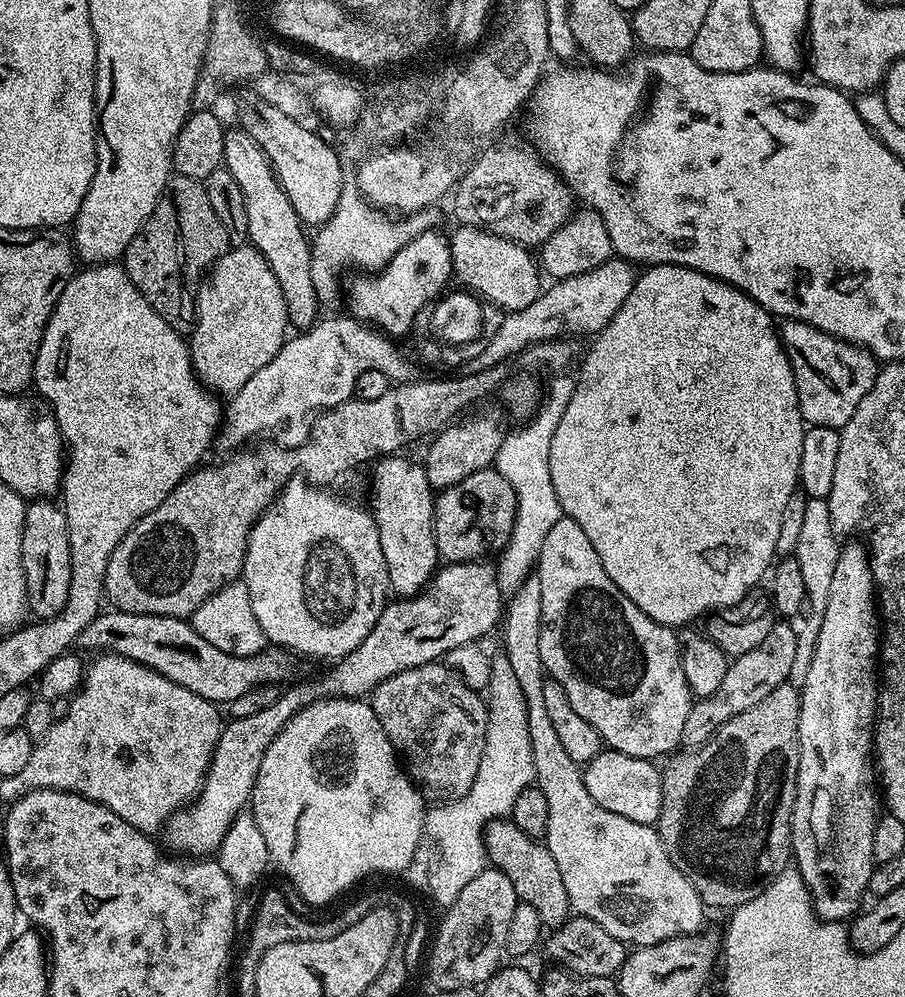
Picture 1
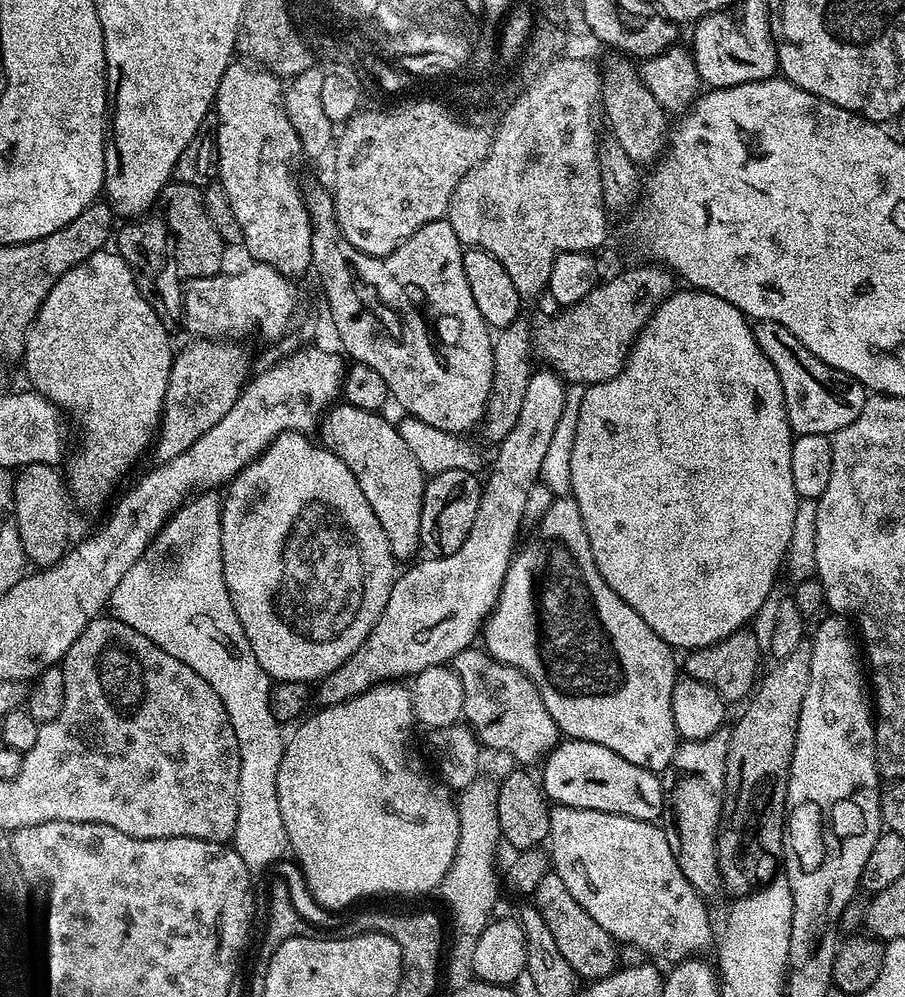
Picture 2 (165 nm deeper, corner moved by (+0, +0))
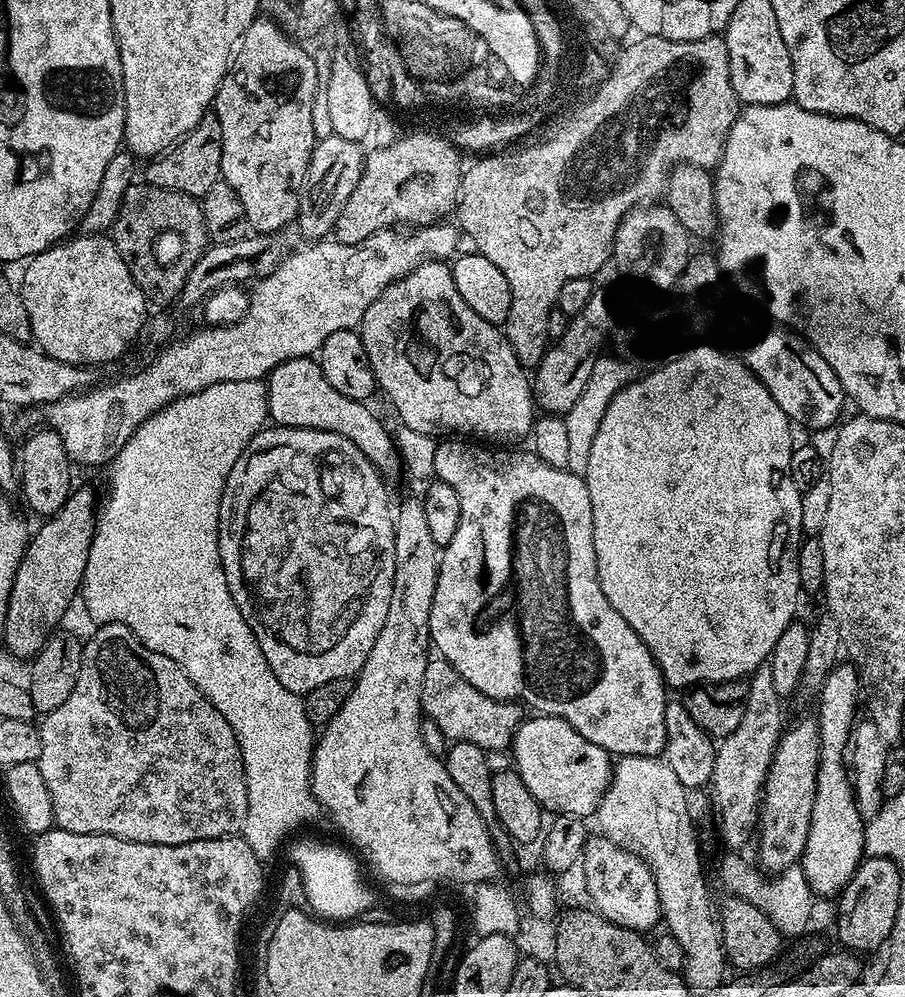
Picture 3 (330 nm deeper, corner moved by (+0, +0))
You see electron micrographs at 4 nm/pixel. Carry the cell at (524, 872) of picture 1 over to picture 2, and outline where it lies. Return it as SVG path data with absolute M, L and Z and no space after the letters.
M556 871L544 873L542 882L538 882L536 887L534 899L534 907L542 914L542 918L546 918L546 926L550 926L550 934L554 934L554 943L558 945L562 958L570 962L581 981L601 980L617 971L617 941L613 940L609 932L602 930L602 926L598 926L598 922L594 922L594 918L590 918L582 906L578 906L578 902L574 902L574 894L566 890L566 882L558 878Z

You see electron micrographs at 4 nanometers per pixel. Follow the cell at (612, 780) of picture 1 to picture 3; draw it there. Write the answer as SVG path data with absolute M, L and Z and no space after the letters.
M532 714L529 720L521 719L510 745L511 752L516 759L514 771L526 782L526 790L534 794L541 809L552 814L591 817L612 781L613 761L609 752L582 738L570 722L557 716Z

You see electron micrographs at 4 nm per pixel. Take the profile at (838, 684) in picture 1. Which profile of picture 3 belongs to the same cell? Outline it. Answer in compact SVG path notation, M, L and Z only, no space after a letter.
M837 662L828 669L823 677L824 685L820 688L820 705L816 708L814 723L820 733L820 758L816 762L816 786L812 790L812 809L808 815L808 833L804 839L804 851L801 852L799 865L805 874L806 882L817 897L832 896L844 891L854 870L865 859L864 825L865 817L860 815L856 805L856 794L852 790L850 768L846 763L846 753L850 748L850 737L856 716L856 699L861 699L862 685L860 677L853 665L848 662Z

